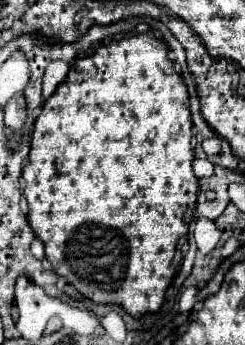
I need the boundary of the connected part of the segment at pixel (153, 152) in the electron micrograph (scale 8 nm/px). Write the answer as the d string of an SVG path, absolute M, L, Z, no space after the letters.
M143 33L137 37L125 37L121 41L111 41L111 45L101 45L95 55L87 55L75 59L71 63L71 71L67 79L57 87L57 91L43 103L39 117L35 119L35 131L31 139L31 153L23 167L25 189L23 195L29 207L29 225L37 239L45 245L45 259L53 265L53 271L67 279L83 297L93 303L109 303L121 305L131 317L141 319L147 313L159 311L165 301L165 291L177 273L171 269L177 249L187 241L187 227L191 223L191 213L197 203L199 179L193 173L193 149L191 149L191 113L189 113L189 95L187 87L179 73L173 69L173 61L169 59L169 49L165 43L155 39L151 33Z

